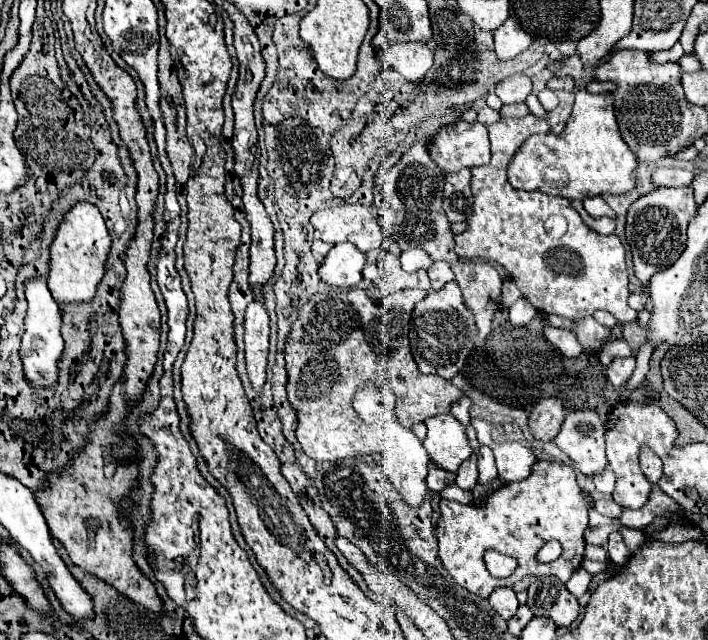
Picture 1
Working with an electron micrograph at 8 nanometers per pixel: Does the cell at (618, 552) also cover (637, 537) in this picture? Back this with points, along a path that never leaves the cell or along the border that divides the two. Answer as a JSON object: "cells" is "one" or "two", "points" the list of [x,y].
{"cells":"two","points":[[620,531],[620,533],[622,534],[622,538],[624,539],[624,542],[628,547],[628,550],[630,550],[630,552],[632,553],[632,555]]}

